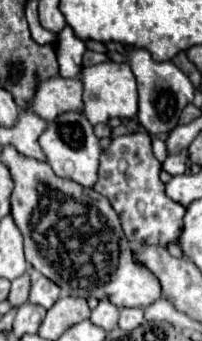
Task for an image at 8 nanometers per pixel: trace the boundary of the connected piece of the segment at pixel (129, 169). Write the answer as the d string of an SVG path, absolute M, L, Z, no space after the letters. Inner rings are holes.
M146 131L112 137L110 147L102 151L98 185L94 185L94 189L112 203L130 243L146 241L152 245L166 245L178 241L186 209L166 197L164 183L158 177L160 169L162 165L152 155L150 135Z

